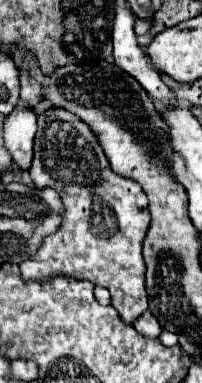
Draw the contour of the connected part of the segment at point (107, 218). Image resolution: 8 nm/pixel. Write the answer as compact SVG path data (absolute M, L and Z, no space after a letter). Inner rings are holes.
M45 107L37 115L35 157L29 169L35 187L53 187L63 201L59 229L49 235L35 255L19 263L23 279L47 279L67 275L91 281L111 291L111 305L125 323L133 323L147 309L145 263L141 255L149 229L149 201L141 185L113 173L93 129L77 115Z

